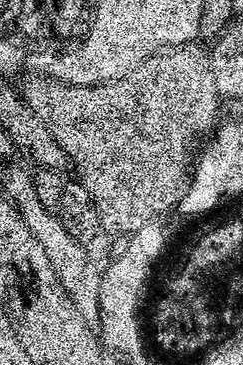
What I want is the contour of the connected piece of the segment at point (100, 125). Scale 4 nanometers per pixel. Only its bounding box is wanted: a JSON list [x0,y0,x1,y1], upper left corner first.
[21,43,221,235]

